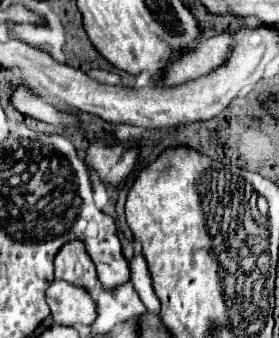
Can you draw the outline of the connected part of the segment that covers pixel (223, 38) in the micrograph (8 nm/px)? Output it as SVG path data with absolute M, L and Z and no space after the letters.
M221 33L207 41L201 41L193 53L187 53L177 63L171 63L165 69L165 85L187 83L197 77L209 75L209 71L221 67L225 59L229 59L229 51L233 49L235 33Z

